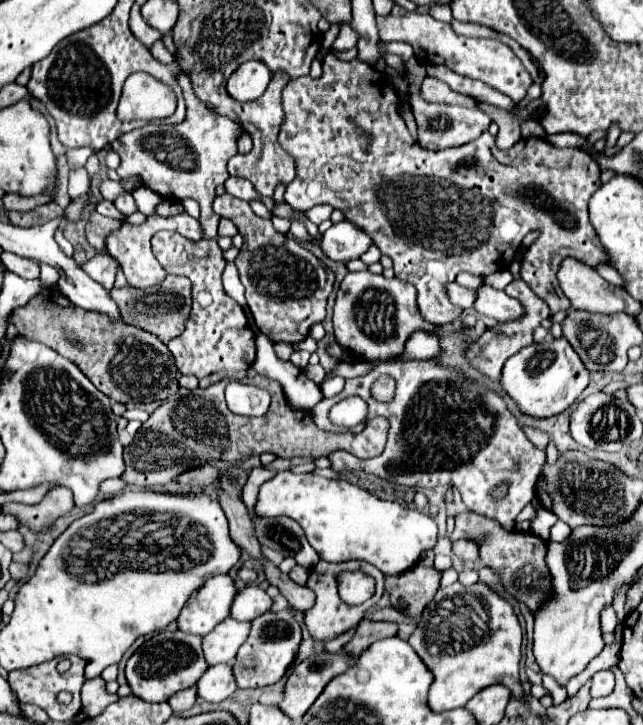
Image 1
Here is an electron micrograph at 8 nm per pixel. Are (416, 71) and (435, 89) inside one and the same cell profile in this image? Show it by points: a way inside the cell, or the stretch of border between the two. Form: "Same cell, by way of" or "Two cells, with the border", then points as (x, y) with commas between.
Two cells, with the border (427, 76), (420, 89), (422, 97), (427, 102), (457, 105), (472, 109), (478, 109)

